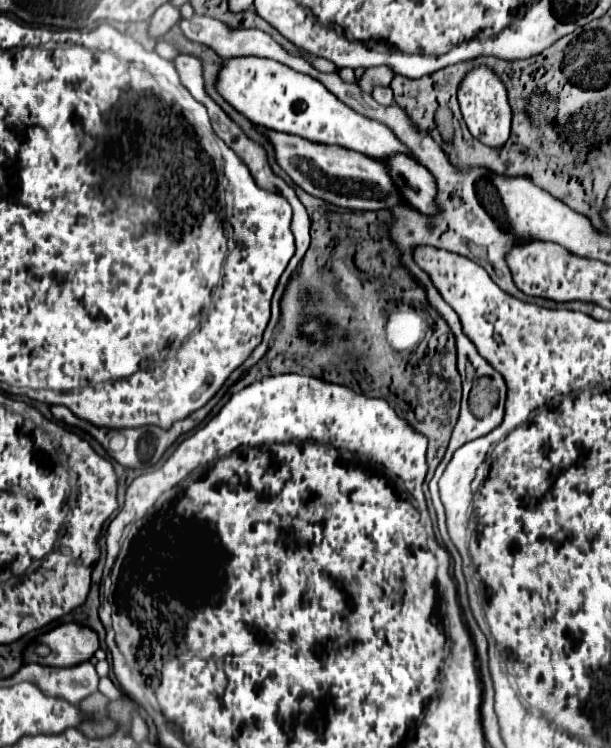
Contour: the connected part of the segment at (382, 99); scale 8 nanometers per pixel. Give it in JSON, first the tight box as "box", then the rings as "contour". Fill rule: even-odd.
{"box":[372,86,394,106],"contour":[[[376,86],[372,91],[372,97],[384,106],[389,106],[394,102],[393,91],[390,87],[388,89],[382,86]]]}

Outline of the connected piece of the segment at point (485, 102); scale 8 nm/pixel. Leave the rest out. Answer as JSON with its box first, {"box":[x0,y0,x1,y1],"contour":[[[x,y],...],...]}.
{"box":[458,66,512,146],"contour":[[[476,66],[474,70],[470,70],[458,88],[458,102],[464,114],[464,122],[474,138],[488,146],[502,146],[508,140],[512,108],[508,104],[506,86],[496,72],[492,72],[488,66]]]}

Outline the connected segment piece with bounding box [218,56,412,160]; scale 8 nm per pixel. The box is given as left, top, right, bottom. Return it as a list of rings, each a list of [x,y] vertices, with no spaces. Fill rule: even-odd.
[[[252,56],[226,60],[218,78],[218,92],[238,112],[268,130],[296,134],[300,138],[326,146],[344,146],[348,150],[368,154],[376,160],[386,160],[396,154],[412,156],[412,150],[408,150],[408,146],[400,142],[388,126],[350,110],[350,106],[342,104],[332,92],[322,86],[322,82],[294,72],[274,60]]]

